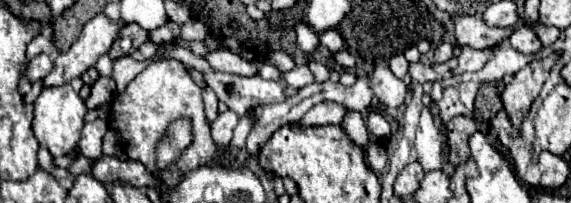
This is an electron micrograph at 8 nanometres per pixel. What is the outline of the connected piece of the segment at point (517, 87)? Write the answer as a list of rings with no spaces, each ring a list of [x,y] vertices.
[[[532,62],[526,68],[522,68],[514,76],[514,80],[504,88],[502,102],[504,102],[504,110],[508,112],[508,118],[512,116],[512,126],[516,130],[516,136],[522,130],[522,122],[528,116],[532,102],[538,98],[544,80],[546,80],[546,72],[538,62]]]

